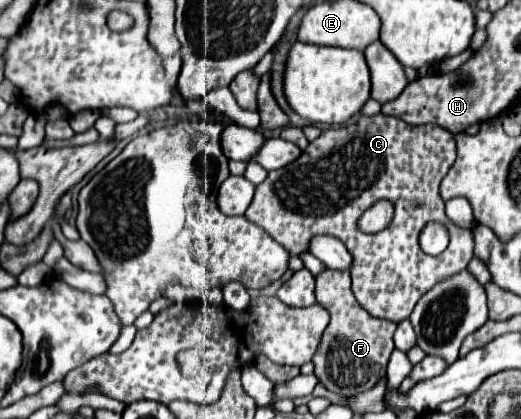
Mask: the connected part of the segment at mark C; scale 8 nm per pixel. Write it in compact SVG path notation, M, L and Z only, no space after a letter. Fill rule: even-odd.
M373 115L361 119L353 125L329 129L323 131L319 139L311 141L307 149L297 157L293 163L289 163L283 169L269 171L267 179L255 187L255 197L245 211L245 217L259 225L269 237L273 237L277 243L281 243L289 255L301 255L307 251L307 241L315 235L333 235L341 239L349 253L353 253L353 295L361 303L365 311L373 317L381 317L393 323L405 321L415 303L425 295L435 281L441 281L443 277L449 277L451 273L457 273L459 269L465 269L467 263L473 259L473 231L457 227L443 209L443 201L439 197L439 185L443 177L447 175L449 167L455 163L455 137L447 129L425 123L425 125L407 125L405 121L389 115ZM387 199L393 203L393 219L387 225L387 229L379 233L363 235L359 231L357 221L359 217L377 201ZM429 221L445 223L449 229L451 241L449 247L437 255L425 255L419 247L419 233Z

